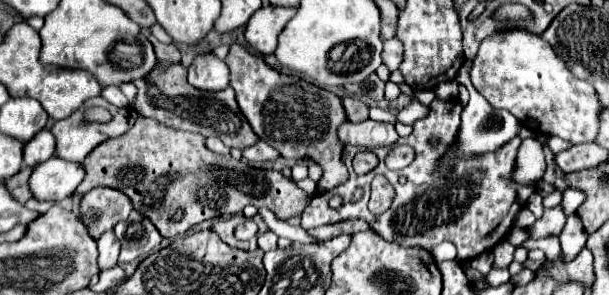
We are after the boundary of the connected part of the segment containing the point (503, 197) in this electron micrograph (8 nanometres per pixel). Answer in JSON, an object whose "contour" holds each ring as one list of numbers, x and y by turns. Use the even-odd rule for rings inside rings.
{"contour":[[436,98,430,104,430,114,424,120,418,120,414,124,414,132,408,138,398,140,398,144,408,144,416,152,416,158,412,160,412,164,402,170,386,168,384,158,390,148,374,148,372,152,380,158,378,168,364,176,358,176,352,170,352,158,360,148,344,146,342,160,350,170,350,178,344,184,324,194,316,194,310,200,310,204,302,212,302,228,310,230,322,224,336,224,348,218,362,218,362,220,368,220,370,228,378,236,382,236,384,240,390,238,388,242,396,242,400,246,418,246,424,250,432,250,440,242,450,240,458,248,458,258,456,258,458,262,464,262,464,260,468,262,474,256,482,254,484,250,490,250,492,246,496,246,500,240,506,238,512,226,512,218,514,218,510,212,512,204,514,204,514,214,526,204,524,198,518,194,522,186,518,186,512,180,512,168,514,168,516,150,520,146,520,138,516,136,514,140,510,140,510,144,504,144,502,148,498,148,498,152,492,152,490,156,478,156,478,160,466,160,466,164,456,164,454,168,450,168,450,172,438,172,434,170,434,164,438,164,438,156,442,156,442,152,446,152,446,148,450,148,450,144,454,142,454,132,458,130,458,124,460,124,460,112,462,108,458,102],[416,132,420,134,420,142,416,142],[378,174,388,178,388,182,396,190,396,196,390,210,386,210,380,216,372,216,366,210,366,202,370,194,372,176,378,176],[400,176,406,178,404,184,398,182],[356,188,362,188,364,196,358,202,352,202,352,192],[334,194,340,194,344,198,344,206,338,210,332,210,328,206,328,200]]}

